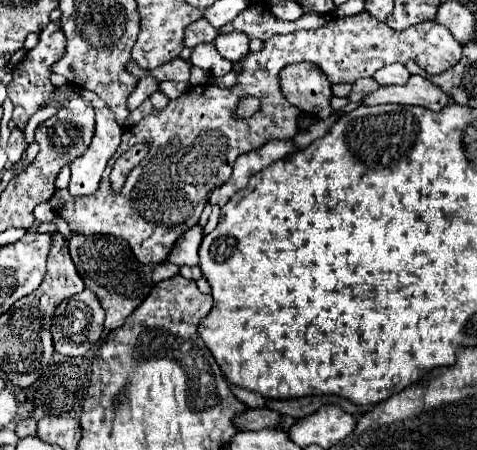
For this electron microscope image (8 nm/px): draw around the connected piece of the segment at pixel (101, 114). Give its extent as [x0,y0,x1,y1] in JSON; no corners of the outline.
[69,90,123,196]

